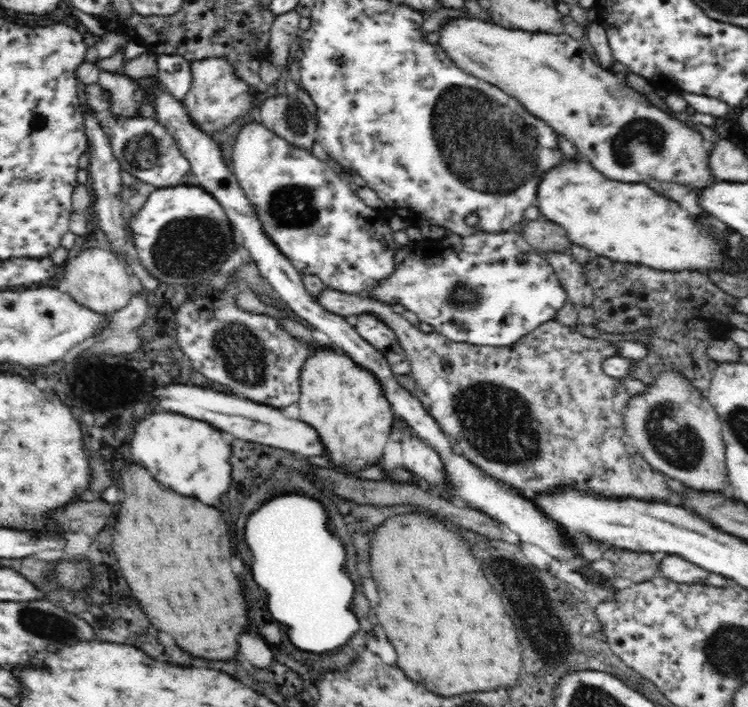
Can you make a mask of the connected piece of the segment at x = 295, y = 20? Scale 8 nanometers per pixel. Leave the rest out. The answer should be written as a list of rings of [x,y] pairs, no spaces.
[[[294,10],[275,15],[269,38],[268,61],[278,68],[286,68],[290,58],[290,44],[298,36],[301,14]]]

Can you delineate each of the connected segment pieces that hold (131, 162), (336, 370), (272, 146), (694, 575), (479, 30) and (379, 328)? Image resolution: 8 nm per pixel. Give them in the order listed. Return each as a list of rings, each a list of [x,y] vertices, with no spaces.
[[[96,113],[102,129],[106,132],[110,141],[114,156],[121,162],[123,170],[128,171],[138,181],[153,184],[157,189],[176,186],[182,180],[182,176],[191,170],[190,163],[186,157],[178,150],[175,140],[170,132],[156,119],[146,117],[118,117],[116,113],[109,113],[105,117],[99,117]]]
[[[316,346],[316,352],[308,354],[302,366],[300,384],[301,395],[297,402],[299,419],[316,429],[332,466],[348,468],[350,472],[360,472],[364,468],[370,468],[382,458],[384,446],[388,442],[393,426],[393,410],[380,383],[369,370],[358,366],[350,356],[340,350]]]
[[[251,122],[242,127],[236,143],[233,147],[233,155],[231,156],[232,165],[234,165],[234,174],[238,184],[243,190],[245,197],[254,207],[254,212],[262,223],[263,233],[281,250],[281,253],[288,258],[301,274],[314,274],[327,286],[328,289],[334,289],[342,293],[361,294],[363,291],[372,290],[378,286],[380,280],[386,280],[394,270],[396,270],[397,262],[404,252],[401,245],[394,239],[394,231],[390,229],[387,222],[387,213],[375,210],[366,206],[366,204],[356,195],[356,192],[350,189],[349,180],[342,179],[339,173],[326,163],[318,159],[319,151],[310,152],[304,147],[298,147],[288,143],[287,140],[276,135],[274,132],[264,127],[262,123]]]
[[[666,556],[659,563],[659,573],[661,577],[667,578],[672,582],[684,583],[684,584],[696,584],[715,586],[715,587],[725,587],[726,582],[732,582],[731,580],[726,580],[725,576],[715,573],[708,573],[708,571],[684,560],[681,556]]]
[[[456,17],[444,23],[440,30],[438,45],[463,72],[500,88],[528,112],[544,120],[562,138],[568,138],[576,150],[606,178],[620,182],[644,182],[646,178],[658,182],[678,182],[696,190],[698,194],[716,184],[708,167],[708,150],[698,130],[676,119],[668,109],[653,106],[642,94],[627,86],[624,79],[595,61],[586,40],[576,40],[567,33],[548,34],[512,30],[494,22]]]
[[[360,314],[356,318],[356,331],[375,349],[386,357],[396,376],[409,374],[411,364],[397,340],[396,334],[375,314]]]

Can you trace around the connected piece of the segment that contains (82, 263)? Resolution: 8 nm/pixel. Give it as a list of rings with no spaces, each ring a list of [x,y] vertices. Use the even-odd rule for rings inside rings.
[[[101,246],[90,247],[64,263],[63,289],[80,305],[107,315],[128,305],[138,285],[125,261]]]

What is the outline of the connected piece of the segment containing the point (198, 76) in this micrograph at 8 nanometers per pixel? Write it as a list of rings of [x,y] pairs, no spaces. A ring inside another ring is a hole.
[[[208,57],[190,62],[190,71],[192,84],[181,102],[191,121],[202,133],[211,136],[215,131],[220,131],[238,118],[242,118],[253,108],[257,90],[236,77],[234,66],[230,65],[225,57]]]

